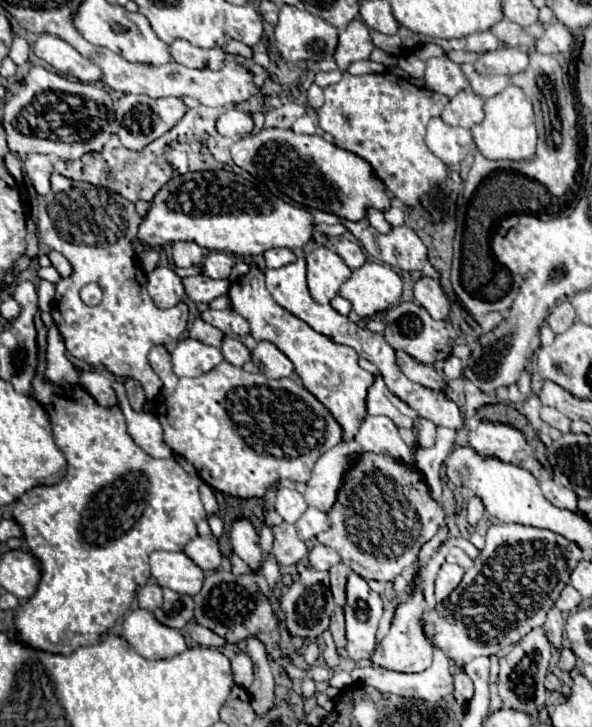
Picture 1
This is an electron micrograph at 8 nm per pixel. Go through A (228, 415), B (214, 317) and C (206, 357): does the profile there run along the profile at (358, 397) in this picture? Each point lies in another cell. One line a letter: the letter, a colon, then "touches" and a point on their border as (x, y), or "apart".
A: touches (322, 404)
B: touches (242, 316)
C: apart

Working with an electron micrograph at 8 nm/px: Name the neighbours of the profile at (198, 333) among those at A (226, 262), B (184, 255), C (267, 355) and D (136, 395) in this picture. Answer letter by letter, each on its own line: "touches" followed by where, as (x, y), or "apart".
A: apart
B: apart
C: apart
D: apart

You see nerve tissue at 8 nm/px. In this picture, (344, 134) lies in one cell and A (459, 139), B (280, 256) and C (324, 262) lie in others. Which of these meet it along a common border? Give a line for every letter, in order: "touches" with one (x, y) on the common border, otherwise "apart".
A: touches (427, 145)
B: apart
C: apart

